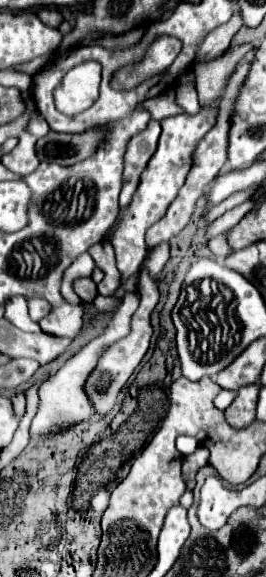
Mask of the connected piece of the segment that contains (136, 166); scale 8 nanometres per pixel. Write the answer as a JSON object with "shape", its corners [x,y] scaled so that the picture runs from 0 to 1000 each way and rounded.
{"shape":[[[560,210],[553,224],[492,241],[477,265],[470,265],[470,300],[462,300],[462,328],[447,338],[447,355],[477,359],[492,348],[500,331],[523,321],[523,307],[545,296],[553,279],[575,272],[590,258],[590,237],[605,231],[598,210]]]}

